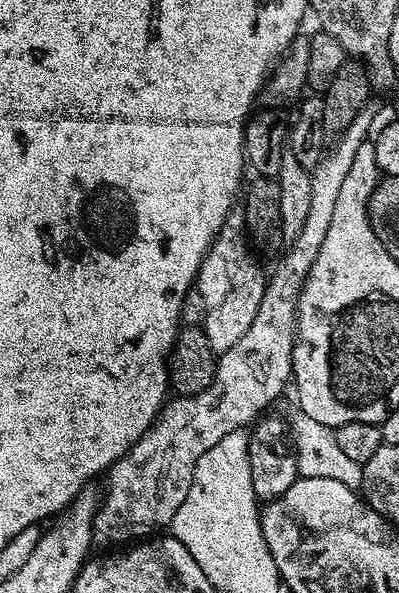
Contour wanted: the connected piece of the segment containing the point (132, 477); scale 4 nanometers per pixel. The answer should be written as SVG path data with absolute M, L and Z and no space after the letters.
M362 110L358 113L344 130L336 137L337 149L334 152L326 151L322 155L320 165L312 169L313 177L311 178L311 207L307 213L307 222L303 222L303 230L293 241L284 249L281 261L277 264L277 269L272 273L268 273L265 289L263 290L263 302L259 302L259 310L255 310L255 322L251 322L251 326L247 326L247 334L243 334L243 338L239 338L239 342L235 342L235 346L231 346L226 350L226 352L220 353L217 357L217 369L213 375L213 381L211 386L207 386L207 390L203 390L199 394L194 396L177 396L176 398L170 399L166 403L165 407L162 409L160 416L153 421L152 426L149 427L148 432L142 436L141 441L138 444L133 445L116 464L113 465L111 471L108 473L109 476L109 493L106 494L105 500L103 496L103 503L99 508L99 524L109 531L109 536L113 540L129 540L125 542L133 542L138 538L149 538L154 535L158 530L156 528L161 528L164 526L172 525L173 516L179 510L179 506L183 506L183 502L187 498L187 490L191 490L191 478L195 474L195 466L199 462L199 458L203 458L203 454L207 454L207 450L211 450L211 446L216 446L218 442L223 442L223 438L227 438L227 434L232 432L240 432L242 430L248 429L248 424L280 394L285 388L285 383L290 383L291 377L293 375L293 345L297 339L297 303L301 297L301 291L303 286L307 282L307 278L311 274L311 266L315 266L315 258L319 258L319 249L323 247L323 238L327 238L327 230L331 226L331 218L335 211L335 202L339 199L339 190L343 187L343 178L347 178L349 171L354 166L356 162L356 155L359 154L359 146L363 146L370 139L369 127L373 124L373 120L368 116L368 111Z

